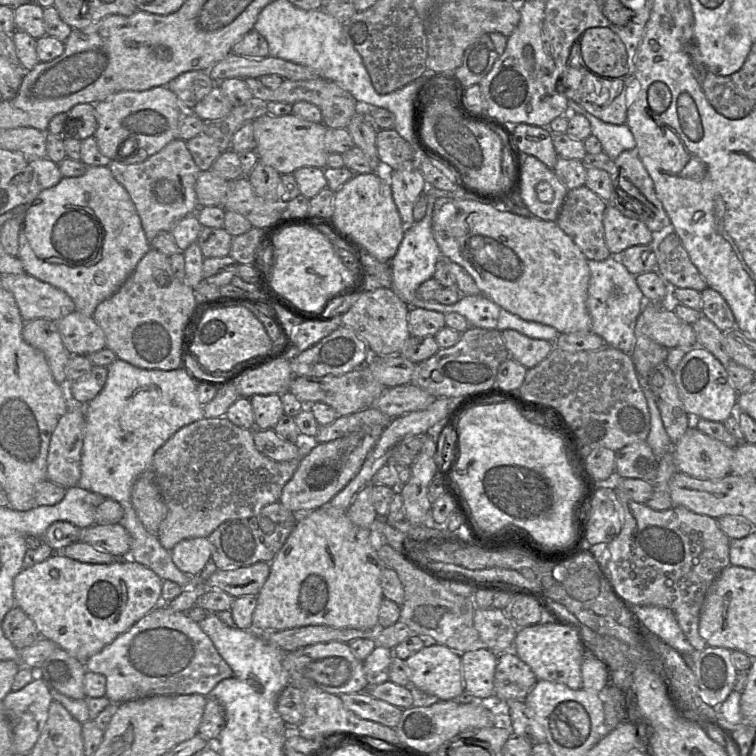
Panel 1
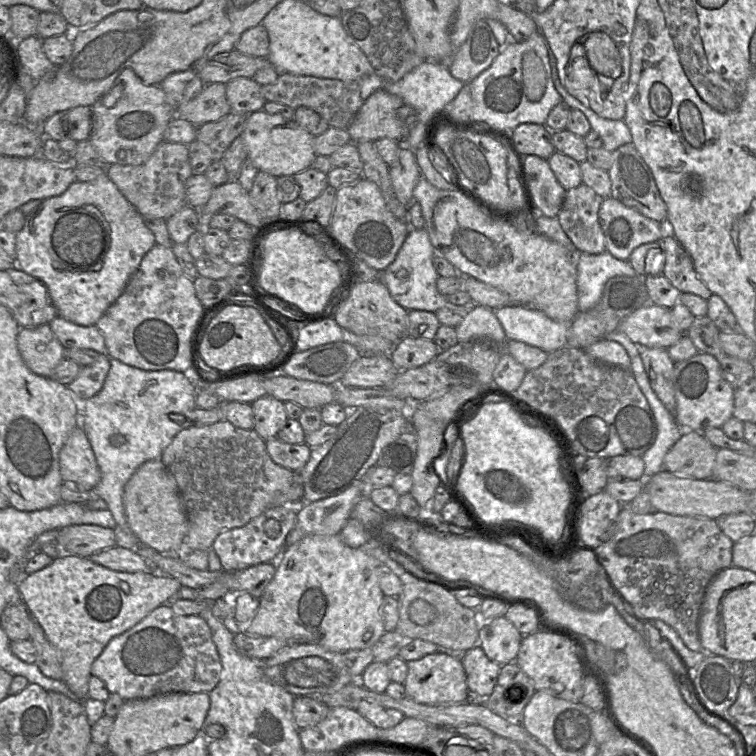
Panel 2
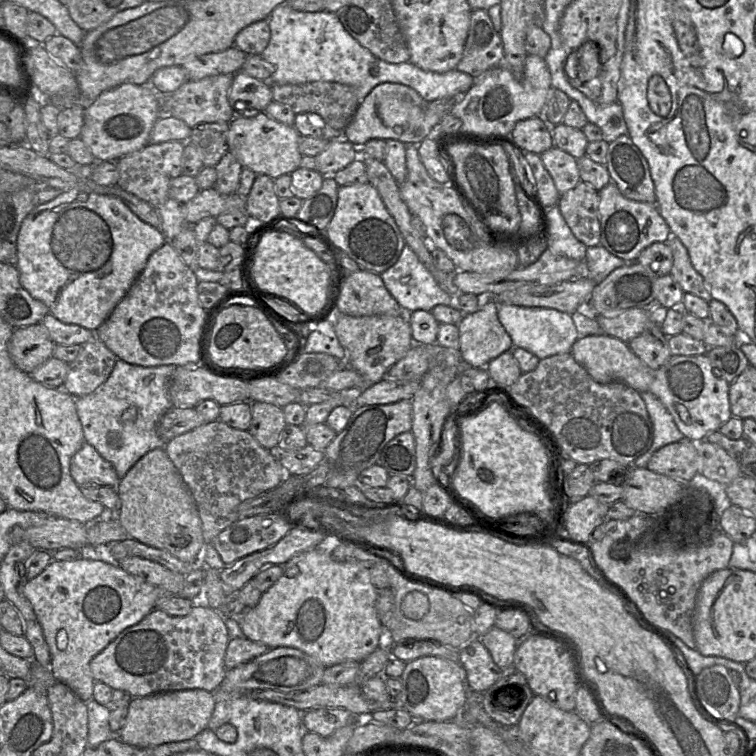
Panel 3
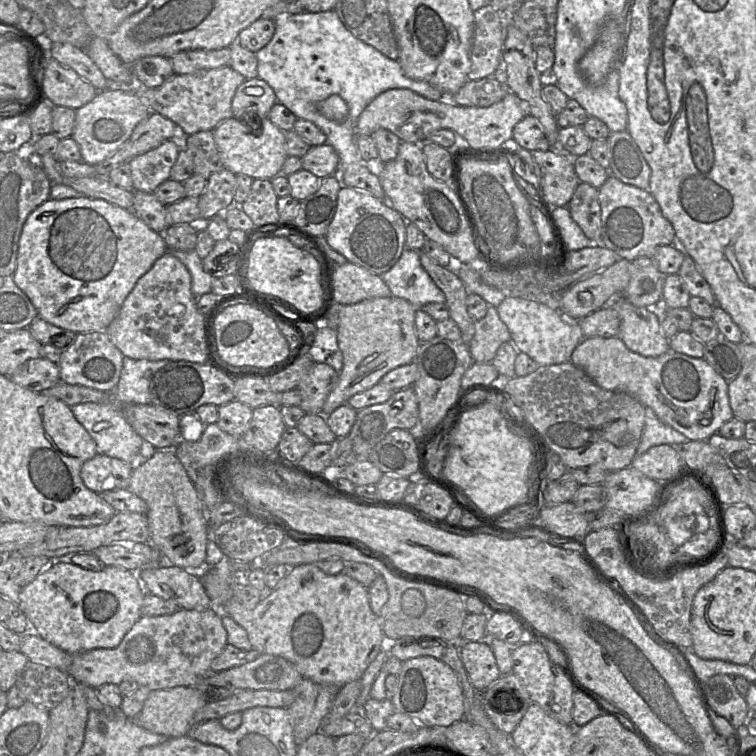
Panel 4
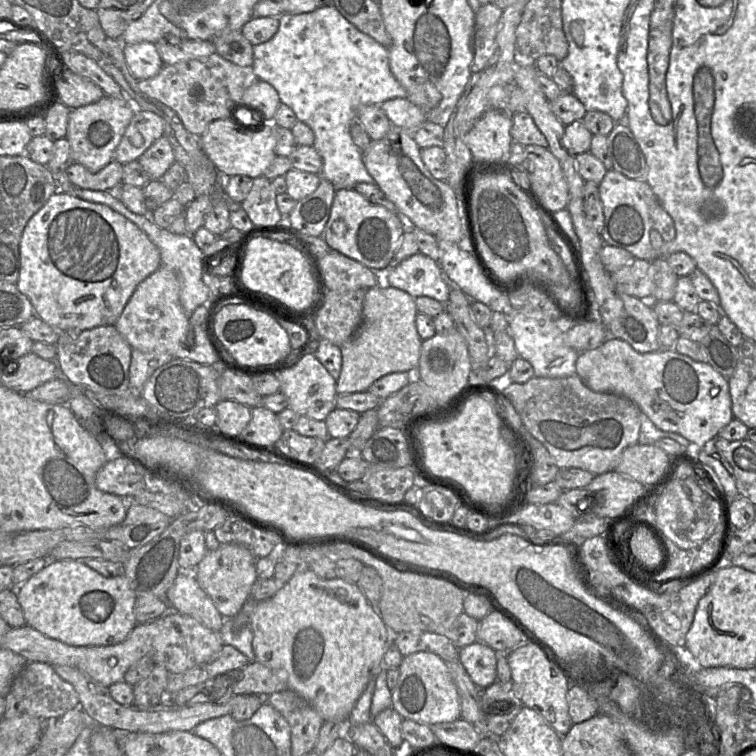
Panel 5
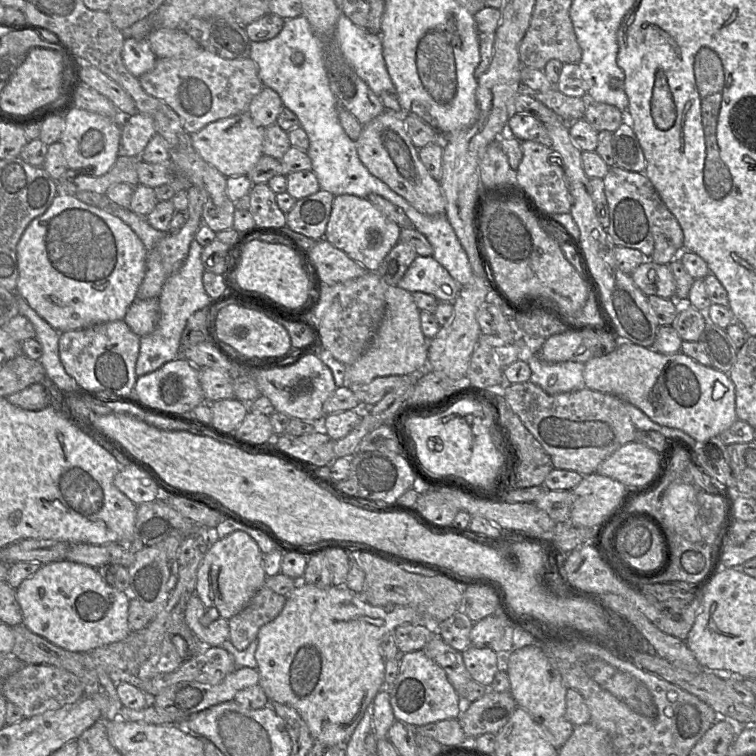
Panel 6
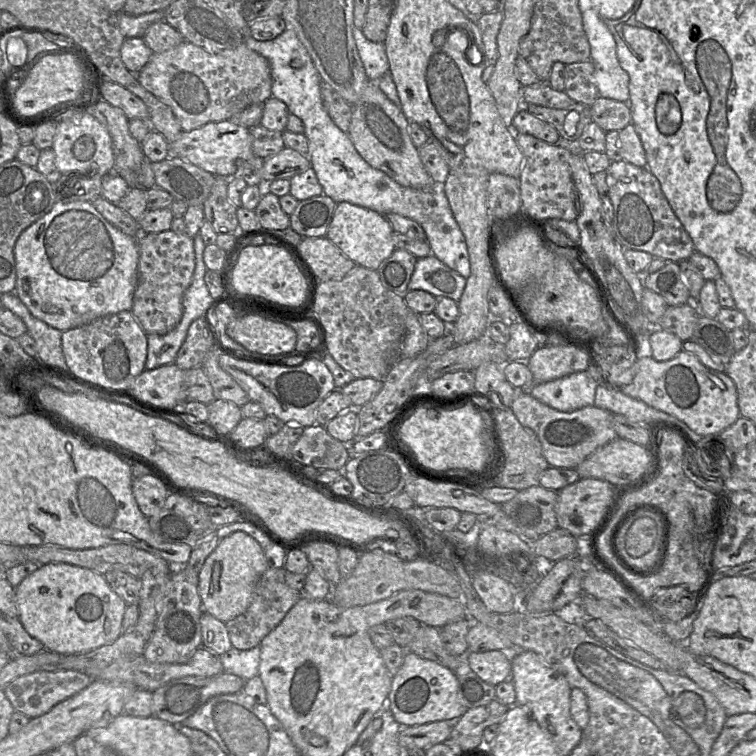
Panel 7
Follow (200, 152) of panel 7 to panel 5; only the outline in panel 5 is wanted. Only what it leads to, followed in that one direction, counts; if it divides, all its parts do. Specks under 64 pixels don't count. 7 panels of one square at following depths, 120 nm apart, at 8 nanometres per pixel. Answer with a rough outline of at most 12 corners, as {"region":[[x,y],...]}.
{"region":[[233,117],[199,138],[221,177],[264,176],[275,157],[276,126],[259,131]]}

